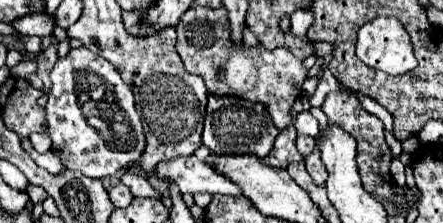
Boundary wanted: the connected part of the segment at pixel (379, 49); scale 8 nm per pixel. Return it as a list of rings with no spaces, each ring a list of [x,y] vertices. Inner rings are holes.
[[[374,18],[364,24],[358,30],[356,56],[388,74],[404,74],[418,66],[410,36],[396,18]]]

